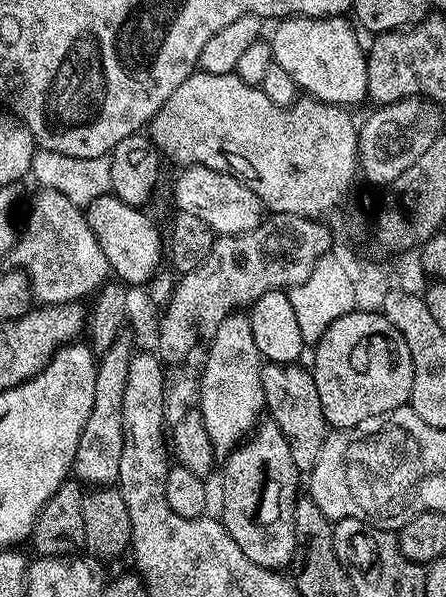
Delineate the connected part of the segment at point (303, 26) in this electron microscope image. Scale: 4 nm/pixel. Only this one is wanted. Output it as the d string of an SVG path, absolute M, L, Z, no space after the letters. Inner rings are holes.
M291 16L282 19L267 40L272 63L283 66L302 93L324 104L350 106L364 101L369 94L367 52L357 41L358 29L347 21L345 16Z

